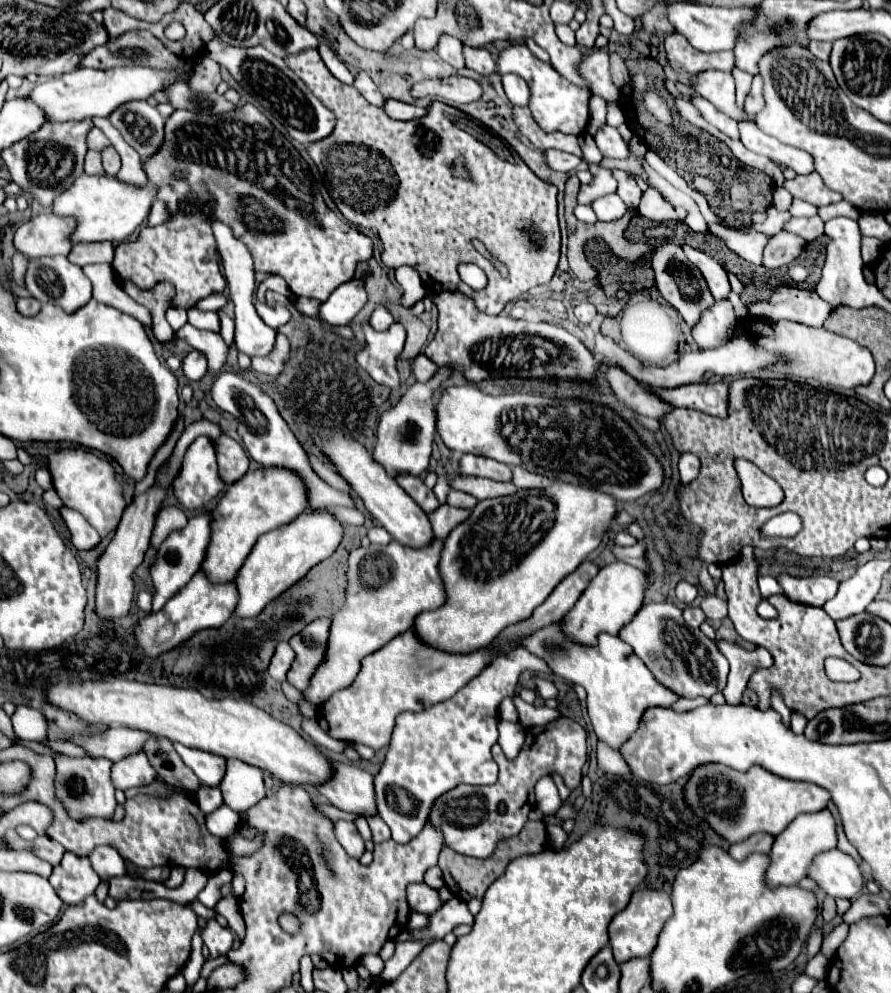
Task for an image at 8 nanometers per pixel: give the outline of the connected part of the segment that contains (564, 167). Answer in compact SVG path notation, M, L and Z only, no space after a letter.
M556 149L544 151L544 161L546 161L546 165L548 165L550 169L554 169L554 171L564 171L564 173L576 169L576 167L582 163L580 157L570 155L570 153L564 153L564 151L556 151Z

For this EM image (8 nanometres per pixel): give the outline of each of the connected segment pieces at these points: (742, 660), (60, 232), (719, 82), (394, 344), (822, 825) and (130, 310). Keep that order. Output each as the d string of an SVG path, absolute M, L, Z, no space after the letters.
M718 641L718 647L730 661L728 685L722 693L726 697L726 703L736 705L742 699L742 693L744 693L746 683L748 683L750 675L754 673L754 669L770 667L774 661L772 661L772 655L762 647L758 647L754 651L744 651L742 647L728 643L728 641Z
M42 213L18 227L14 235L14 247L28 259L44 255L68 255L72 249L72 231L76 219L58 219L58 215Z
M708 71L698 75L696 95L708 99L716 109L720 109L729 117L741 121L748 119L754 121L755 116L735 106L735 81L730 73L722 71Z
M369 322L362 324L364 337L366 337L366 347L356 351L356 363L368 371L368 375L390 389L400 387L398 369L396 369L396 359L401 354L405 339L406 329L402 323L392 325L388 331L377 332Z
M822 809L818 813L804 813L798 815L774 841L774 847L770 851L770 867L766 873L768 883L774 885L794 885L798 883L802 877L808 875L808 867L812 863L812 859L828 849L834 849L838 843L838 821L834 819L834 815L830 813L830 809Z
M86 265L84 273L92 281L92 297L96 297L98 301L108 303L108 305L132 315L132 317L136 317L148 329L152 329L150 311L144 305L140 305L134 299L130 299L120 289L120 285L114 281L114 271L112 271L110 265Z

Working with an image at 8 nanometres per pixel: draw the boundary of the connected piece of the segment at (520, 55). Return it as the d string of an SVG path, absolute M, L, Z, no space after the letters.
M512 45L508 49L504 49L498 57L498 73L516 73L520 75L528 87L530 87L530 101L528 101L528 109L532 111L532 117L536 121L536 125L540 125L542 131L546 133L566 133L566 135L582 135L586 131L588 125L588 101L592 97L592 93L586 87L568 83L562 75L556 73L554 67L542 63L538 57L534 57L530 53L530 49L526 45Z

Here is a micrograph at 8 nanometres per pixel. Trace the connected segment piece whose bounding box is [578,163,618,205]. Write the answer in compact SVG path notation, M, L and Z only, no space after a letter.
M588 163L588 169L594 179L588 185L580 187L580 193L578 193L578 203L586 203L586 205L590 205L594 199L598 199L602 195L614 193L618 187L618 181L610 169L604 169L596 163Z

